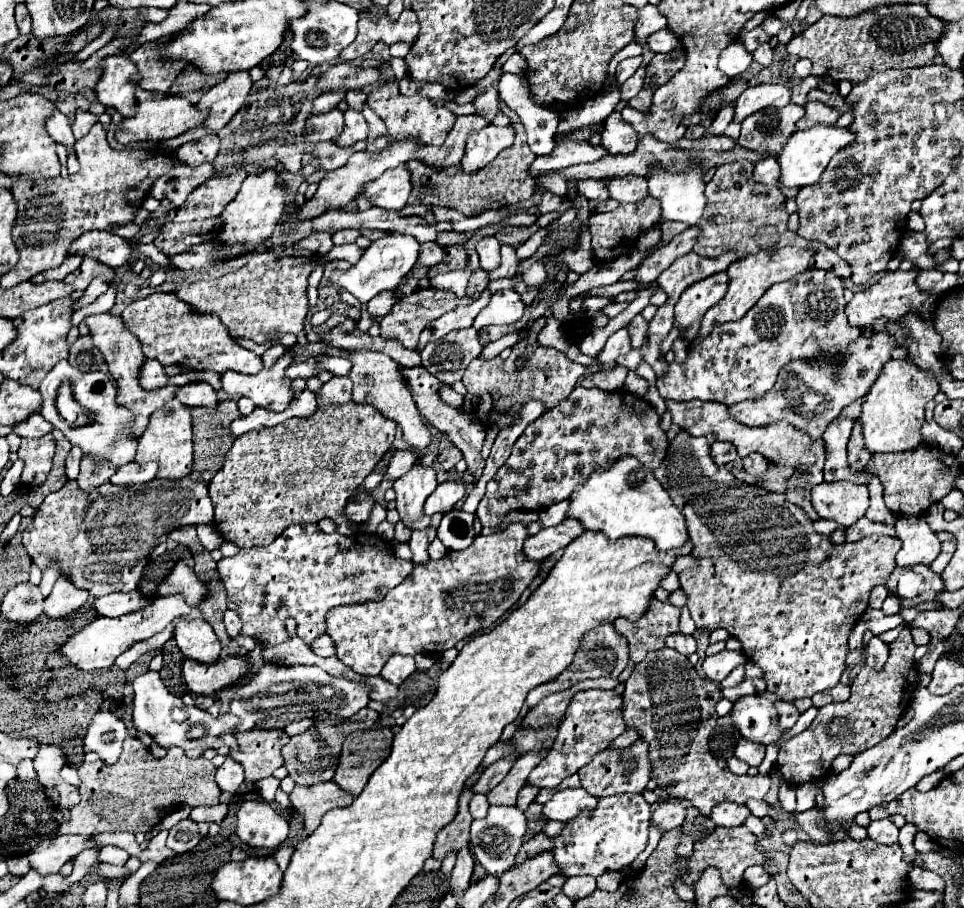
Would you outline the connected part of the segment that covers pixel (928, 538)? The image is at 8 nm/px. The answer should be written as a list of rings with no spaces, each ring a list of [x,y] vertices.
[[[923,514],[901,516],[895,524],[897,538],[903,542],[897,564],[911,566],[911,564],[925,564],[929,566],[941,551],[941,540],[937,534],[927,526]]]

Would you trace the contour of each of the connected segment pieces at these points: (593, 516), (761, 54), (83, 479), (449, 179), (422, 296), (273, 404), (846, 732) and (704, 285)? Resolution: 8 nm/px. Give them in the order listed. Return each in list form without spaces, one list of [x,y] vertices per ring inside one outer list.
[[[619,458],[619,462],[615,462],[615,466],[607,472],[599,470],[599,474],[591,474],[591,478],[579,486],[569,500],[571,510],[567,510],[567,516],[577,518],[585,530],[603,532],[611,542],[623,536],[643,536],[651,538],[661,552],[681,548],[689,542],[683,512],[671,502],[653,472],[647,470],[637,458]]]
[[[761,44],[755,52],[753,52],[753,60],[759,62],[761,66],[769,66],[773,62],[773,50],[769,44]]]
[[[83,458],[81,460],[81,472],[79,472],[79,478],[77,478],[77,484],[83,492],[93,492],[97,486],[101,486],[103,482],[107,482],[115,472],[114,468],[103,468],[103,470],[97,470],[93,474],[91,470],[91,458]]]
[[[513,124],[515,126],[515,144],[507,150],[503,150],[490,164],[479,172],[467,174],[463,168],[457,166],[447,166],[447,168],[435,168],[429,164],[423,164],[419,160],[407,162],[407,168],[411,172],[411,198],[407,204],[435,204],[435,206],[449,206],[453,210],[459,210],[465,216],[477,216],[481,210],[487,210],[493,204],[499,202],[521,202],[533,196],[535,182],[529,178],[528,168],[533,163],[536,155],[529,150],[525,144],[525,128],[523,124]]]
[[[437,288],[415,290],[411,296],[401,296],[395,302],[395,306],[391,308],[391,312],[385,314],[383,318],[379,318],[381,334],[383,334],[383,338],[397,338],[405,348],[417,348],[419,334],[421,334],[423,326],[427,326],[427,322],[443,316],[445,312],[449,312],[449,310],[453,310],[457,306],[467,305],[469,302],[469,298],[457,298],[449,290],[437,290]]]
[[[285,354],[271,366],[269,370],[263,368],[255,376],[245,376],[239,372],[223,372],[221,374],[221,388],[227,394],[245,396],[255,406],[263,406],[275,412],[281,412],[289,406],[291,400],[291,382],[283,382],[285,368],[291,364],[291,354]]]
[[[905,628],[901,636],[889,644],[889,660],[885,662],[883,670],[873,670],[865,664],[851,684],[849,700],[823,706],[805,732],[782,744],[777,758],[781,776],[791,784],[805,784],[825,778],[831,772],[831,762],[835,756],[863,752],[887,738],[887,734],[895,730],[903,708],[909,706],[909,698],[919,684],[919,672],[913,654],[915,642],[909,628]]]
[[[717,272],[705,280],[691,284],[681,294],[679,302],[675,304],[675,318],[673,318],[673,326],[679,328],[681,336],[685,336],[691,324],[703,318],[705,312],[725,296],[725,290],[727,290],[727,274]]]

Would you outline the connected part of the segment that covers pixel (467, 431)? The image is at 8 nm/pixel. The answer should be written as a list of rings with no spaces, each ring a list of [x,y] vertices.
[[[417,366],[417,368],[403,368],[403,374],[409,382],[409,388],[411,388],[411,394],[419,406],[419,410],[423,412],[423,416],[439,430],[439,432],[445,432],[449,436],[449,440],[463,452],[463,458],[469,466],[469,470],[475,474],[475,480],[479,480],[481,476],[481,470],[485,466],[485,460],[481,458],[481,446],[483,446],[483,440],[485,440],[485,430],[483,426],[479,426],[479,422],[475,422],[475,416],[465,416],[465,414],[459,414],[457,408],[453,406],[447,406],[439,400],[439,394],[437,394],[437,388],[439,388],[439,380],[429,374],[423,366]]]

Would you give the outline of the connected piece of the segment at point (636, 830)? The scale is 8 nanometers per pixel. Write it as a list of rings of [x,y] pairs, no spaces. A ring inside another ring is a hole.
[[[619,794],[601,798],[591,814],[581,814],[575,822],[567,822],[563,832],[555,836],[555,862],[565,876],[601,876],[605,870],[617,872],[629,866],[647,844],[647,826],[651,824],[651,806],[641,794]]]

